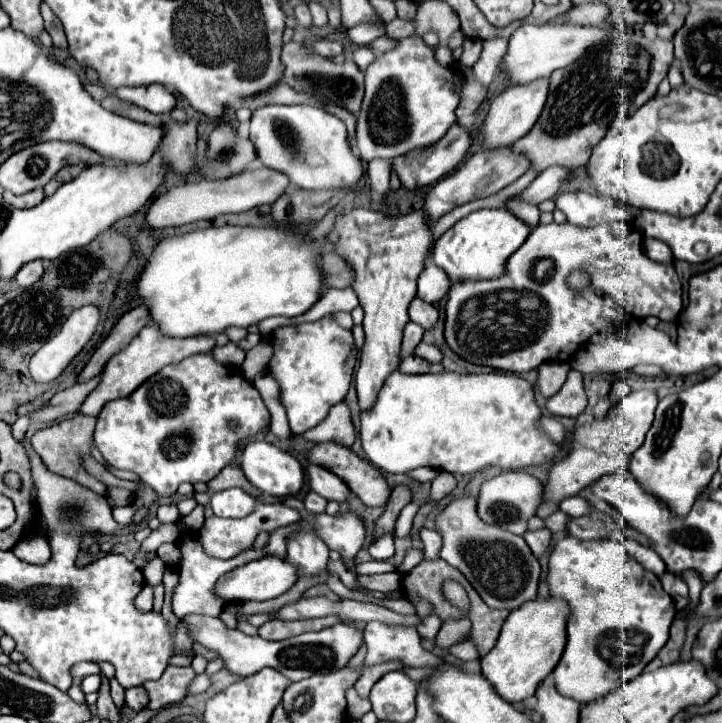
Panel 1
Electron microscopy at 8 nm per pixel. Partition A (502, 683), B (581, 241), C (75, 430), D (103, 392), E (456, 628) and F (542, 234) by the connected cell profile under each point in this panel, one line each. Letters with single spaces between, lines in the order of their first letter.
A
B F
C
D
E

